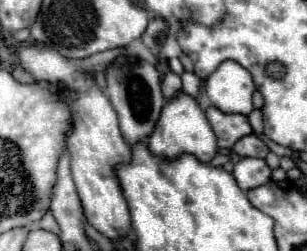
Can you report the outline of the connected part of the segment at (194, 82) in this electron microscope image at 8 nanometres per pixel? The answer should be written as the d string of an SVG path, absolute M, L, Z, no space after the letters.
M183 73L181 79L183 79L183 93L187 93L191 97L197 97L201 93L203 81L195 73Z

